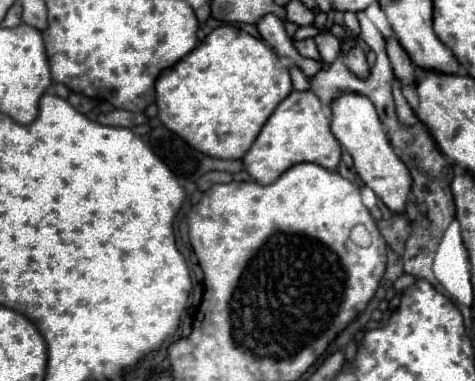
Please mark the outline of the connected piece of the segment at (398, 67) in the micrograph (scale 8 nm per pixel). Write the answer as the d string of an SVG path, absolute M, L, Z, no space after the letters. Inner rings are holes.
M387 38L387 56L389 56L389 60L391 60L391 66L393 66L395 76L397 76L403 84L409 84L409 86L411 86L411 80L415 80L417 68L413 66L409 54L403 50L403 46L399 44L397 38Z

